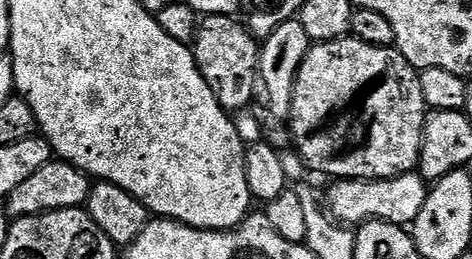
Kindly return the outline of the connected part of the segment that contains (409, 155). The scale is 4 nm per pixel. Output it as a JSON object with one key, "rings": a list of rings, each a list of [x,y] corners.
{"rings":[[[346,36],[330,42],[318,42],[310,45],[307,56],[293,85],[293,100],[291,112],[287,119],[287,125],[293,129],[293,142],[301,153],[301,158],[313,170],[321,174],[330,174],[333,180],[348,180],[350,178],[362,178],[365,182],[374,182],[384,178],[397,178],[400,174],[412,174],[421,165],[421,145],[423,144],[423,132],[425,131],[425,115],[427,105],[420,87],[420,73],[414,70],[399,51],[393,46],[372,46],[363,40]]]}

